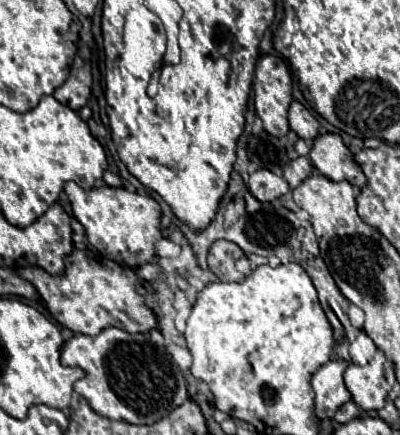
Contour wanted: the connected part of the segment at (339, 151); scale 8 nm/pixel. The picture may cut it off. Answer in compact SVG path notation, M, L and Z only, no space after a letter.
M333 133L319 135L313 141L309 159L313 161L315 169L321 175L325 175L327 179L333 179L333 181L345 179L359 189L365 187L365 183L367 183L361 167L357 165L351 151L343 145L339 135L333 135Z

